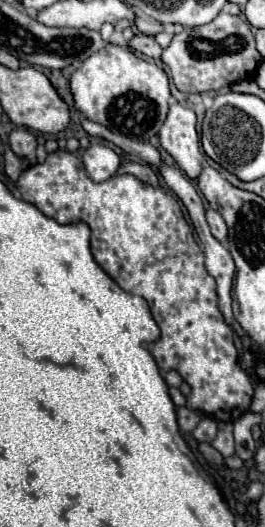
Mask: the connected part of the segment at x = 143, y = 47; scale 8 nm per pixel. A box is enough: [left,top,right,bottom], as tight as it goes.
[127,34,161,58]

